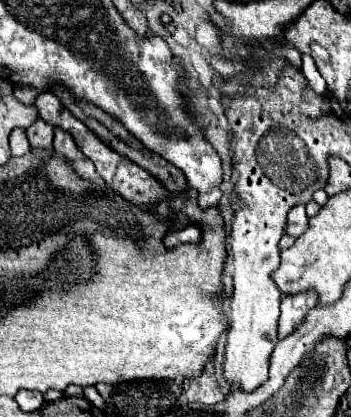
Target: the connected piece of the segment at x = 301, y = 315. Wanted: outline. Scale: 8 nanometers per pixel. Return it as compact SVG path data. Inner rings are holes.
M312 291L284 297L280 305L280 319L278 319L278 339L286 339L292 335L304 321L308 311L316 305L316 295Z

